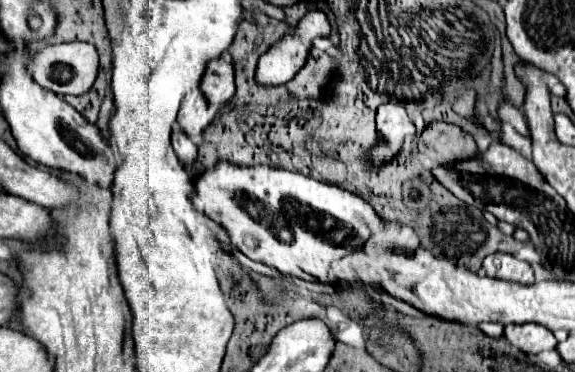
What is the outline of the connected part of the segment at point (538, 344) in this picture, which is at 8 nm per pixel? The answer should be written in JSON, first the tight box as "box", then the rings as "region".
{"box":[505,324,557,354],"region":[[[509,324],[505,326],[505,338],[515,348],[527,354],[555,350],[557,346],[555,336],[545,326],[537,326],[537,324]]]}

